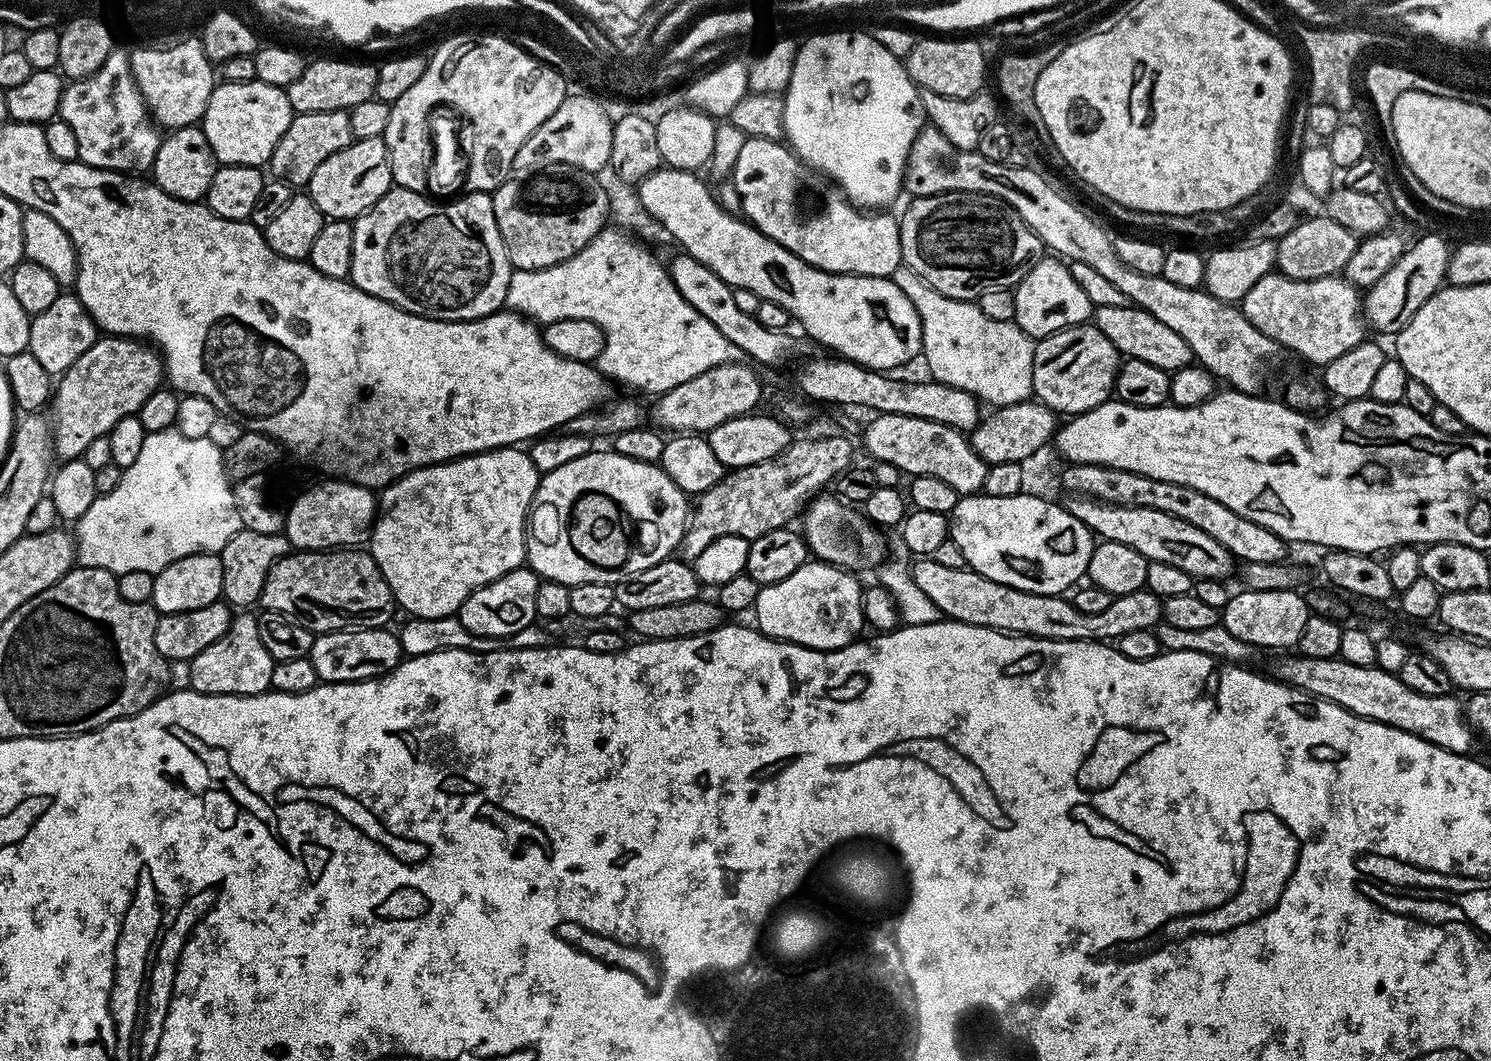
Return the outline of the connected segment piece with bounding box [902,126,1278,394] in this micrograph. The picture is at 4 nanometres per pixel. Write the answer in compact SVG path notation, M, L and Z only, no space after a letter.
M926 126L917 133L914 142L908 150L907 164L902 173L902 186L906 192L910 192L911 197L936 196L944 192L977 192L998 198L1002 203L1008 204L1026 222L1030 231L1040 239L1041 245L1049 253L1063 258L1068 262L1086 262L1086 266L1091 266L1097 274L1102 274L1106 282L1111 282L1117 290L1122 290L1126 294L1129 305L1141 308L1143 312L1148 312L1158 322L1170 326L1174 334L1182 334L1182 339L1186 341L1186 346L1190 346L1193 357L1198 361L1201 368L1207 368L1217 381L1226 383L1237 392L1247 392L1256 394L1261 391L1260 383L1264 380L1264 375L1268 372L1268 367L1272 364L1272 359L1278 353L1278 346L1262 330L1258 330L1244 316L1243 311L1235 303L1227 300L1220 300L1217 296L1212 296L1203 287L1187 288L1178 286L1168 280L1167 275L1161 274L1138 274L1130 266L1118 258L1118 254L1112 246L1110 236L1104 233L1104 228L1100 224L1095 224L1082 209L1076 204L1071 204L1054 185L1048 180L1043 180L1041 174L1034 168L1011 168L1008 164L990 162L979 150L962 150L954 146L937 128Z

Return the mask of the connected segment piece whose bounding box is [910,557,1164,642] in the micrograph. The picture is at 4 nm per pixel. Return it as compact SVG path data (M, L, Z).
M919 557L913 561L910 571L914 582L938 606L941 615L952 620L960 620L963 624L973 624L983 628L997 628L1000 632L1010 632L1017 636L1039 636L1041 640L1098 640L1101 642L1115 641L1122 634L1130 634L1130 630L1155 629L1161 623L1164 614L1164 605L1161 597L1148 591L1147 587L1134 590L1130 594L1113 596L1110 606L1096 614L1088 614L1072 605L1071 599L1063 595L1047 596L1034 594L1026 590L1018 590L1014 586L1006 586L1002 582L994 582L982 574L973 572L971 568L939 565L931 557Z

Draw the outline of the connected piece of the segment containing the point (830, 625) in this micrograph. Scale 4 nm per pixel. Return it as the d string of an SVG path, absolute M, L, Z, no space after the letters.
M809 559L790 578L782 582L763 585L754 605L755 627L773 640L787 640L790 644L801 644L804 648L817 648L819 652L833 652L853 643L865 627L864 607L862 606L862 584L855 580L853 573L846 568L825 564L823 560Z

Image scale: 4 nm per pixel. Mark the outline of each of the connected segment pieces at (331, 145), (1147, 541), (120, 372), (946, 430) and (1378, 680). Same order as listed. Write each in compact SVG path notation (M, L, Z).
M345 110L297 112L290 126L286 126L286 134L282 134L278 146L274 146L270 161L271 175L293 186L307 185L314 170L318 170L318 166L322 166L330 154L338 154L338 150L350 146L353 139L350 118Z
M1079 494L1067 498L1069 500L1063 501L1062 507L1074 514L1074 518L1078 518L1078 522L1085 524L1101 541L1122 542L1122 546L1138 550L1138 554L1148 560L1170 562L1170 566L1178 566L1178 570L1186 570L1186 574L1201 580L1224 580L1232 572L1232 555L1221 544L1214 542L1210 534L1202 534L1198 526L1190 526L1190 522L1182 518L1133 504L1107 504L1105 500L1093 500L1090 496Z
M101 335L90 350L55 381L50 401L55 455L61 461L83 457L86 446L90 446L94 438L108 435L122 418L137 415L142 402L161 388L165 376L163 359L153 345L131 336Z
M881 412L871 417L872 421L864 428L864 448L872 455L873 461L890 462L902 474L913 476L929 476L954 486L960 496L970 496L979 493L986 482L988 463L972 449L972 443L965 433L956 428L946 426L942 422L934 422L926 418L910 418L902 414L886 414Z
M1280 654L1277 656L1280 657L1273 662L1270 672L1282 684L1288 684L1292 688L1297 688L1300 692L1315 696L1317 700L1329 700L1330 703L1342 706L1347 712L1352 712L1355 716L1365 716L1367 720L1377 720L1383 724L1394 726L1398 730L1406 730L1426 742L1437 744L1451 752L1468 754L1473 751L1471 748L1474 729L1466 719L1466 712L1461 701L1459 704L1455 700L1455 695L1418 694L1418 690L1410 690L1410 686L1406 686L1406 682L1402 682L1395 672L1387 672L1378 667L1350 666L1350 662L1335 656L1330 658L1310 658L1299 654Z

